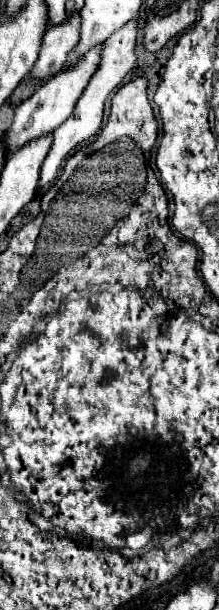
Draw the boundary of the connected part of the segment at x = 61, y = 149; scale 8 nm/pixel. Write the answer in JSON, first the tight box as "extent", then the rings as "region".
{"extent":[39,19,137,189],"region":[[[137,19],[125,23],[117,33],[113,33],[107,41],[105,41],[105,47],[103,47],[103,53],[101,53],[101,65],[97,69],[97,73],[91,77],[89,85],[85,87],[85,93],[81,95],[81,99],[77,101],[75,105],[75,111],[73,115],[63,123],[59,125],[55,131],[53,131],[53,147],[49,151],[49,155],[45,157],[43,165],[41,165],[41,179],[39,179],[39,189],[49,185],[55,177],[57,177],[57,171],[59,171],[59,165],[61,161],[71,153],[71,149],[75,149],[77,145],[81,145],[83,141],[91,139],[93,135],[97,135],[97,131],[101,129],[101,123],[103,123],[103,109],[105,109],[105,101],[107,97],[121,87],[121,81],[125,75],[129,75],[135,67],[135,61],[137,61],[137,55],[135,55],[135,47],[137,47]]]}

